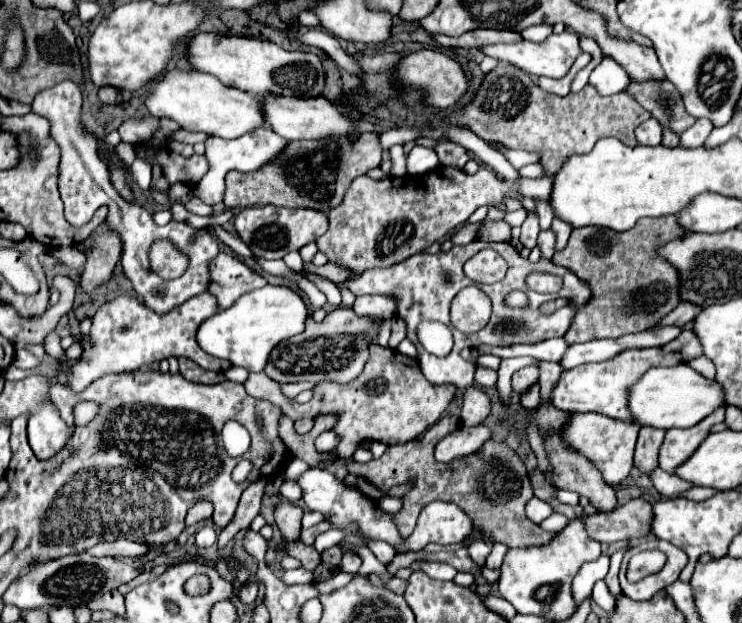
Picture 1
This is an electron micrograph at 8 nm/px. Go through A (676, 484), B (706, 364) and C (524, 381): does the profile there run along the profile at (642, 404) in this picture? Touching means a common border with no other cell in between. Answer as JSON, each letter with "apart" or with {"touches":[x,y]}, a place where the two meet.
{"A":"apart","B":{"touches":[699,372]},"C":"apart"}

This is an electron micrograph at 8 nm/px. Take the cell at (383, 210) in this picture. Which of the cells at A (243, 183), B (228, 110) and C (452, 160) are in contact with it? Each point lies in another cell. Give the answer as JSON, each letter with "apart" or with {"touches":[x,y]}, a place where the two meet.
{"A":{"touches":[346,192]},"B":"apart","C":{"touches":[451,167]}}

